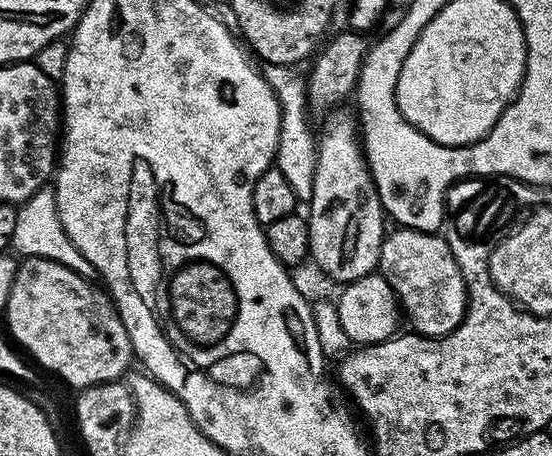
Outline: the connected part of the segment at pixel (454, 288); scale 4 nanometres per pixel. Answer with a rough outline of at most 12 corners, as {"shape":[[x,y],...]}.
{"shape":[[394,227],[377,272],[413,332],[464,319],[464,275],[445,236]]}

